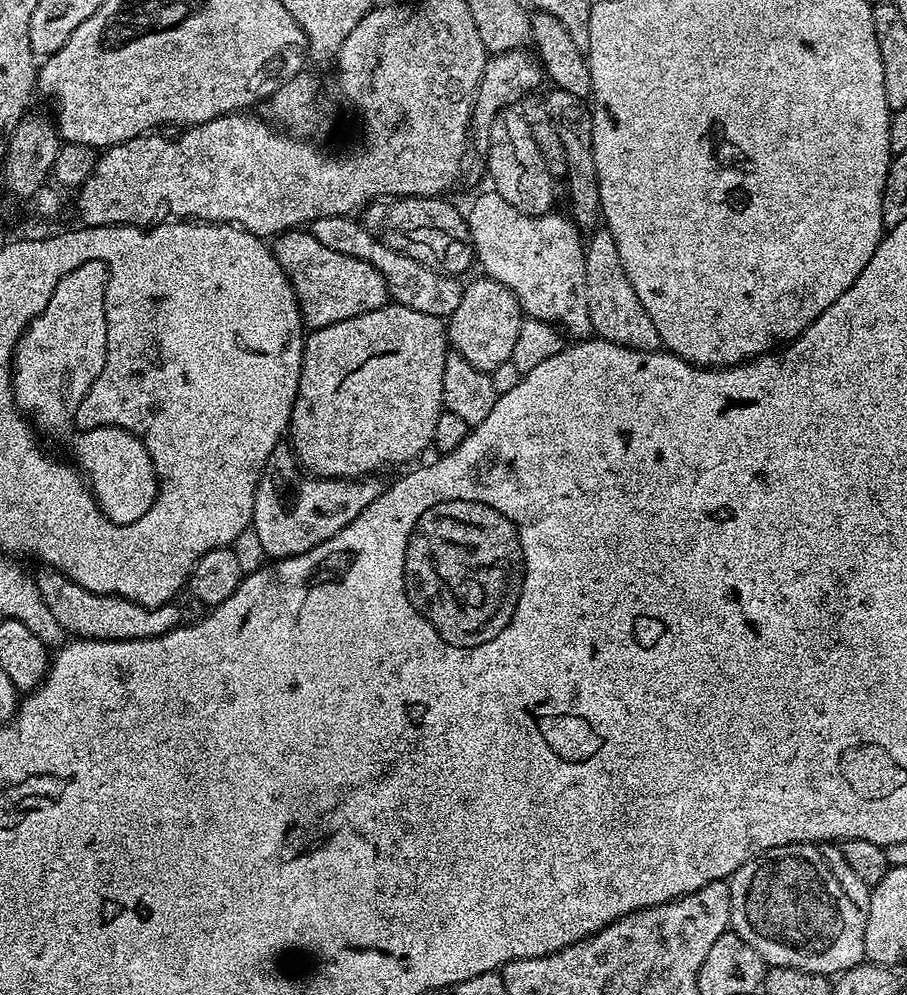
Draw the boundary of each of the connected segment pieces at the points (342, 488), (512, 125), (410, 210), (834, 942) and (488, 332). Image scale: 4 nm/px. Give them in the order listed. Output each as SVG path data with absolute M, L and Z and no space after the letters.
M281 442L270 458L266 458L266 466L254 494L254 514L250 526L262 541L262 550L266 550L273 561L306 554L314 546L334 538L338 530L350 526L350 522L354 522L354 518L358 518L370 502L384 493L385 485L376 480L379 479L330 480L313 476L300 467L291 447Z
M515 107L504 108L496 114L488 131L488 176L492 179L491 187L514 210L522 210L522 214L545 216L553 211L556 200L554 178L538 151L534 142L534 134L530 134L530 126L526 126L522 114Z
M385 196L373 200L363 209L362 223L374 238L381 240L386 246L422 262L422 266L432 268L435 272L446 272L449 276L459 277L468 267L473 267L474 253L472 235L463 211L459 212L450 201L440 196Z
M810 842L807 844L787 844L766 850L762 854L752 857L742 866L738 866L738 870L734 870L734 874L728 880L728 889L730 890L730 914L732 915L731 931L740 936L742 942L746 942L754 950L758 950L765 965L774 968L790 966L803 972L813 972L832 978L854 966L865 963L864 939L866 938L866 918L870 910L870 898L868 897L870 888L869 885L862 882L862 878L858 878L858 874L854 874L854 870L850 870L850 866L846 866L846 858L835 843L824 842L819 846Z
M481 275L480 280L467 281L458 302L458 310L452 313L446 324L451 351L462 354L470 366L491 373L494 366L511 360L514 342L518 342L518 326L522 319L518 298L502 282Z

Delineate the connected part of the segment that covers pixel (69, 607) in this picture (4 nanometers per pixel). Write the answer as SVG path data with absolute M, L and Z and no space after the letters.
M45 567L40 571L44 572L34 576L38 594L42 594L46 607L54 613L58 626L62 626L69 637L82 640L145 640L181 627L180 611L174 602L147 608L121 596L94 594L54 568Z

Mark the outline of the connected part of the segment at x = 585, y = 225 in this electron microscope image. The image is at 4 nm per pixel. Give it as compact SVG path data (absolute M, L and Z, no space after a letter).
M558 87L544 96L546 110L550 110L550 119L566 153L566 174L563 183L568 183L568 208L570 219L576 223L581 233L591 234L596 231L602 220L600 210L600 187L598 170L594 166L594 138L592 137L592 109L589 101L578 94L570 94Z

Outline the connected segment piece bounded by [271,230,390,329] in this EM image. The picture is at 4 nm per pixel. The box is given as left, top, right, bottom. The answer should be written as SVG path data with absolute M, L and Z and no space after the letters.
M310 230L281 232L275 237L271 250L276 255L278 266L282 266L292 284L300 307L300 318L309 329L330 326L334 322L378 310L389 303L386 282L382 274L370 266L370 262L362 262L362 258L338 254L338 250L322 246L322 242L318 242Z

